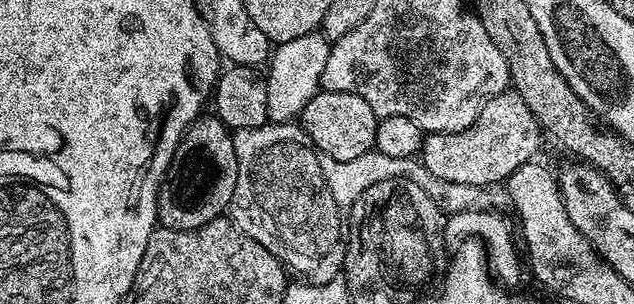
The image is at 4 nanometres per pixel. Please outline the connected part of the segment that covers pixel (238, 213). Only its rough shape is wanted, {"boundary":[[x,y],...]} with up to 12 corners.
{"boundary":[[300,125],[232,131],[228,217],[310,286],[342,273],[349,213],[410,178],[446,215],[486,191],[416,157],[335,160]]}

